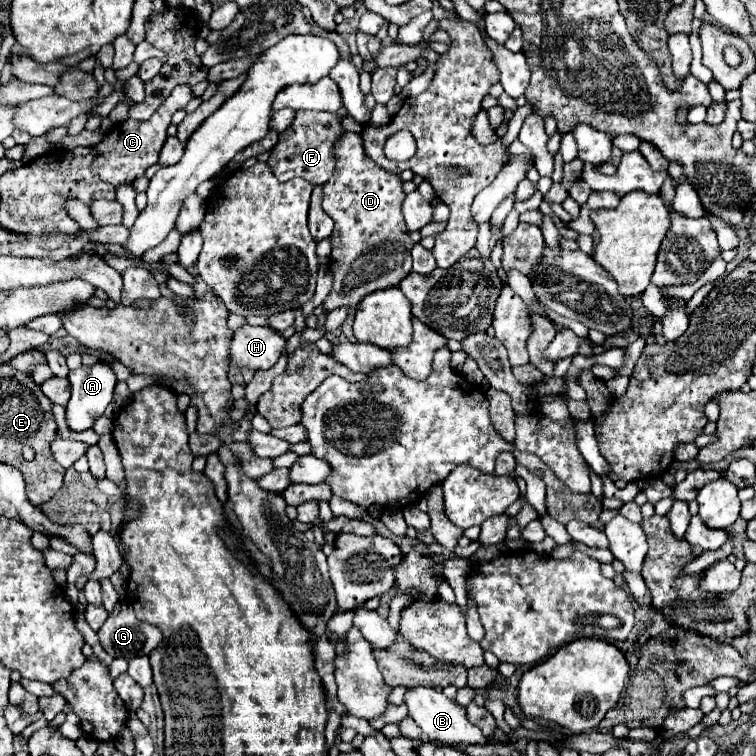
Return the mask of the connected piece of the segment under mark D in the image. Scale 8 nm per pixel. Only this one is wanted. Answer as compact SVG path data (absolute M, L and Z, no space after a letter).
M344 132L336 144L336 172L332 180L324 184L324 212L334 220L332 230L332 254L330 270L334 286L324 300L326 312L340 306L356 306L364 296L376 290L398 286L400 280L412 270L410 250L414 242L408 236L408 228L400 214L404 200L402 180L398 174L384 172L378 164L372 164L364 152L360 134Z

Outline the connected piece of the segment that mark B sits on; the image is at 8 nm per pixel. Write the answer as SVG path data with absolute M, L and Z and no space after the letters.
M408 688L408 694L404 698L408 706L408 716L422 728L422 740L426 742L438 742L438 744L486 744L486 736L478 726L474 726L468 716L466 708L458 702L446 698L436 688Z

